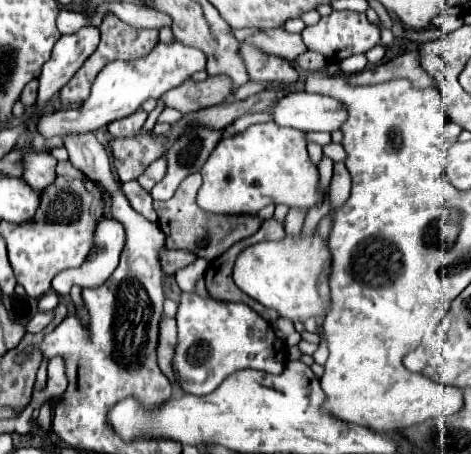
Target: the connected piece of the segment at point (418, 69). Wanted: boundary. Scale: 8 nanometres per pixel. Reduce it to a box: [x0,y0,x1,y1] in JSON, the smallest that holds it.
[349,51,433,87]

